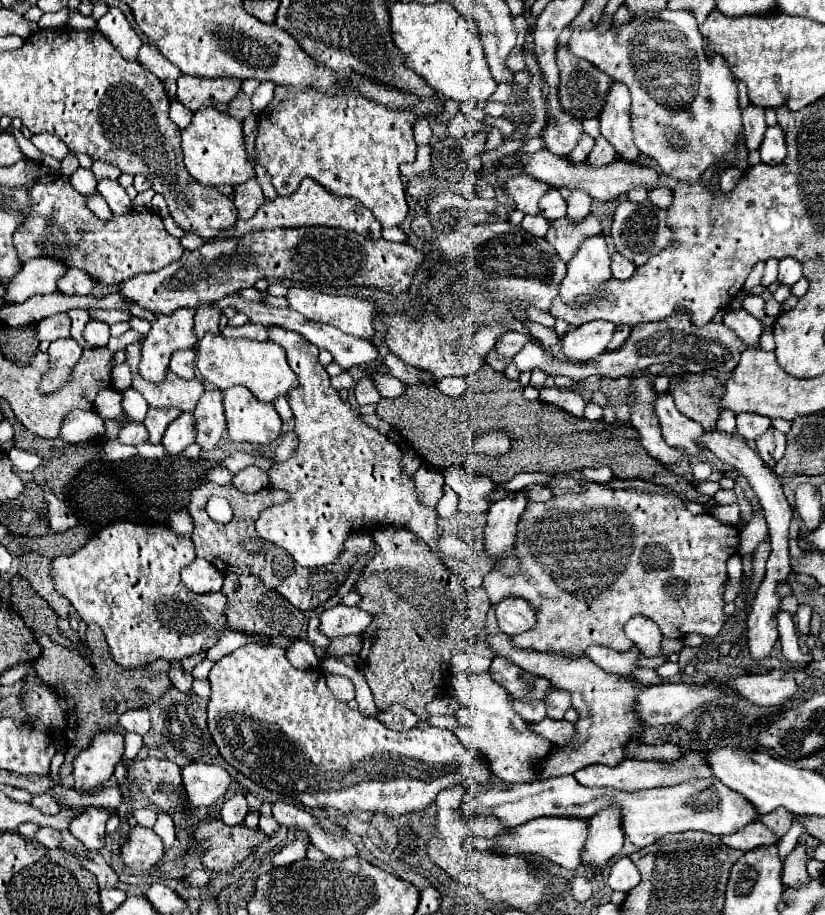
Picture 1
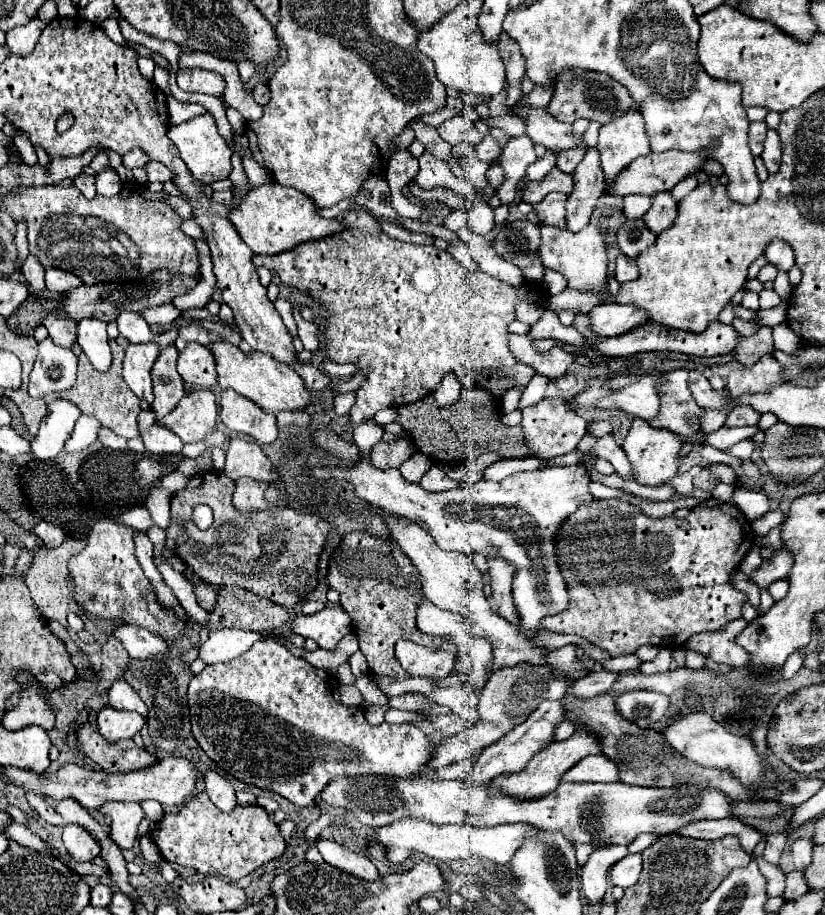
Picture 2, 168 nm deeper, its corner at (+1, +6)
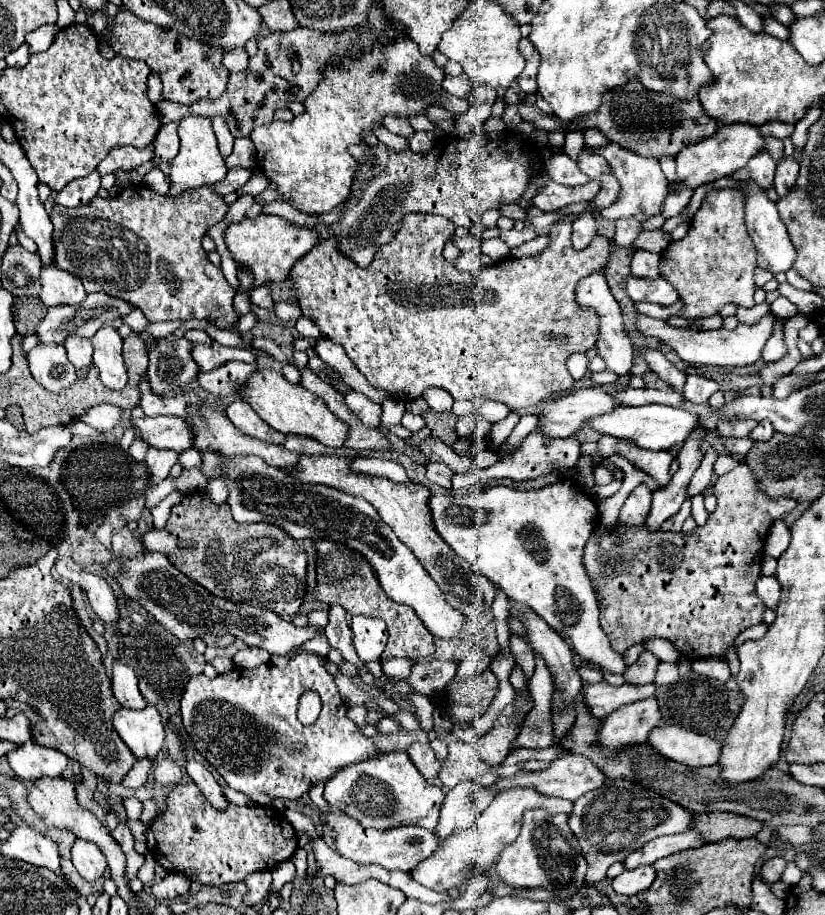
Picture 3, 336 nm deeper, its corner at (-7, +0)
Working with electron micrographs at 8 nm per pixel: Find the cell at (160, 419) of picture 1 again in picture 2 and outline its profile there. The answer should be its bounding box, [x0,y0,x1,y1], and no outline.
[151,346,185,420]

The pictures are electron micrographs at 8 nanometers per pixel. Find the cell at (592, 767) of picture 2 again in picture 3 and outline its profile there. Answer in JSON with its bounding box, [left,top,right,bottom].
[491,754,605,802]

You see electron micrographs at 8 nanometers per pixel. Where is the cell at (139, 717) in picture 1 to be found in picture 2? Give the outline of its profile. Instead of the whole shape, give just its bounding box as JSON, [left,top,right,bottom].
[109,680,147,716]

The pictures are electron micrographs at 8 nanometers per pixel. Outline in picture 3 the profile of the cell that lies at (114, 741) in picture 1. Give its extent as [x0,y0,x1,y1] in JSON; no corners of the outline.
[113,706,165,760]

